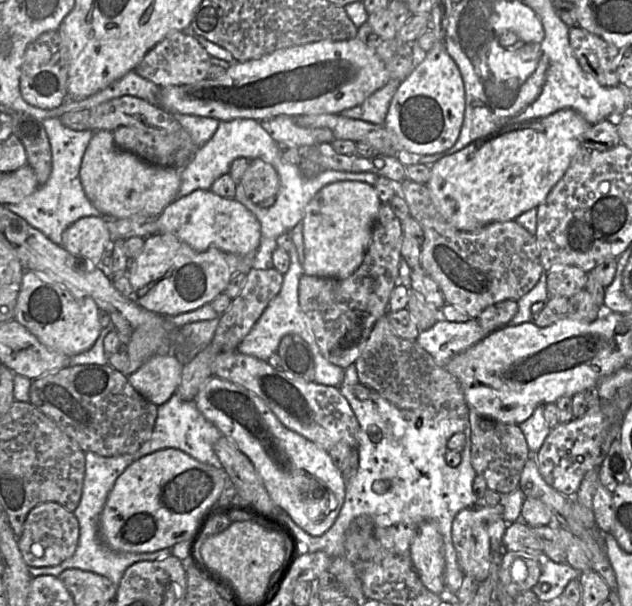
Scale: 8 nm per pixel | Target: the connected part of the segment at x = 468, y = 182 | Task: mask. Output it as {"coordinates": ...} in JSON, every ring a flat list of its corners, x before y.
{"coordinates":[[564,108,546,117,514,124,477,139,430,167,431,176,426,186,431,199,438,212,461,231,473,231,492,222,515,220,545,200,567,171,578,149,583,146,583,137,590,126,577,111]]}

